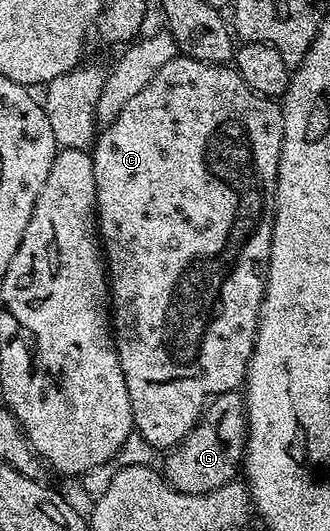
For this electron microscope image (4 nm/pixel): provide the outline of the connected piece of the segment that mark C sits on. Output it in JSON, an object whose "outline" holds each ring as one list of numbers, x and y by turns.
{"outline":[[177,54,176,58,166,61,162,69,158,69,158,74,150,80,150,85,146,89,141,89,133,99,122,108,122,113,109,127,103,128,94,140,94,146,90,154,94,165,94,185,96,186,96,218,98,220,98,234,102,244,102,254,106,260,106,274,110,288,110,322,112,334,116,340,116,352,118,361,122,365,122,377,126,377,126,393,130,393,130,409,132,410,132,426,152,448,171,449,177,443,188,436,200,422,210,400,227,391,237,390,243,384,248,374,248,362,252,356,252,350,256,344,256,330,260,319,260,306,264,300,264,280,268,277,268,262,270,261,270,245,272,244,272,234,274,233,274,217,276,216,276,182,278,181,278,161,282,153,282,107,275,99,267,99,264,95,259,95,242,77,236,72,235,66,217,65,214,63,203,63,197,59,191,59,188,55]]}

